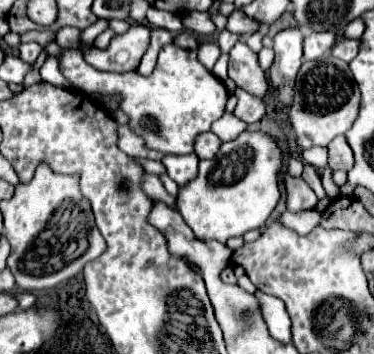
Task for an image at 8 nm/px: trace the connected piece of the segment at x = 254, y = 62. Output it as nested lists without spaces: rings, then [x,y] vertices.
[[[238,42],[230,50],[230,70],[232,70],[232,80],[242,90],[264,100],[264,96],[270,90],[270,82],[266,78],[266,72],[258,64],[258,54],[252,52],[244,42]]]

